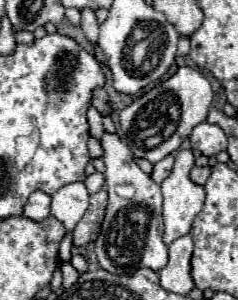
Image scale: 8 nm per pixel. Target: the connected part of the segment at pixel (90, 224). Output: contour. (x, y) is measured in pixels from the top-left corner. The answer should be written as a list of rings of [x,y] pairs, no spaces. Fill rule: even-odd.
[[[101,190],[89,198],[89,208],[81,222],[73,230],[73,246],[83,248],[89,242],[93,242],[101,230],[101,222],[105,216],[105,206],[107,206],[107,192]]]

